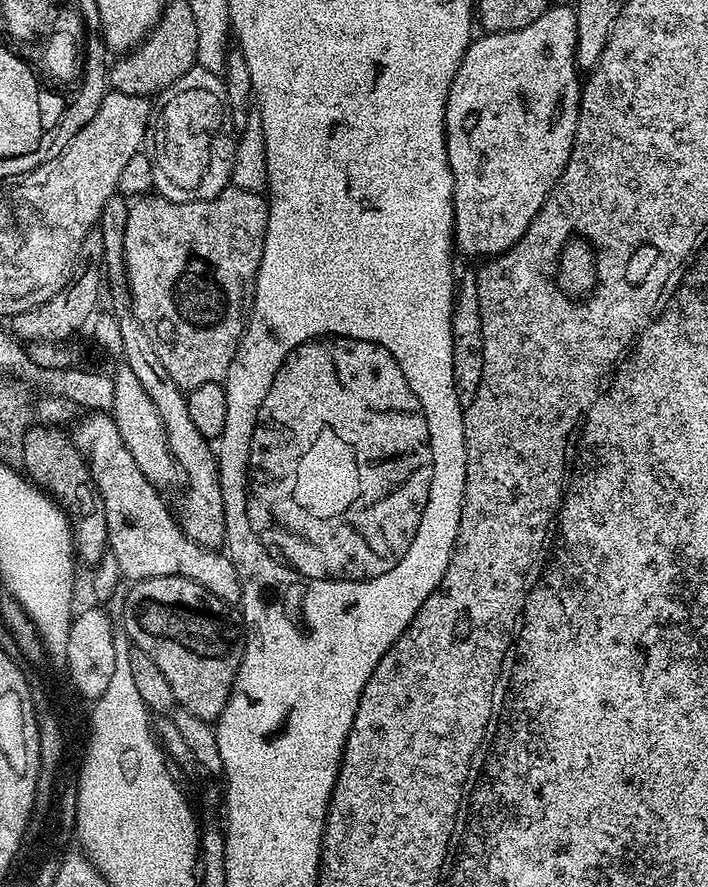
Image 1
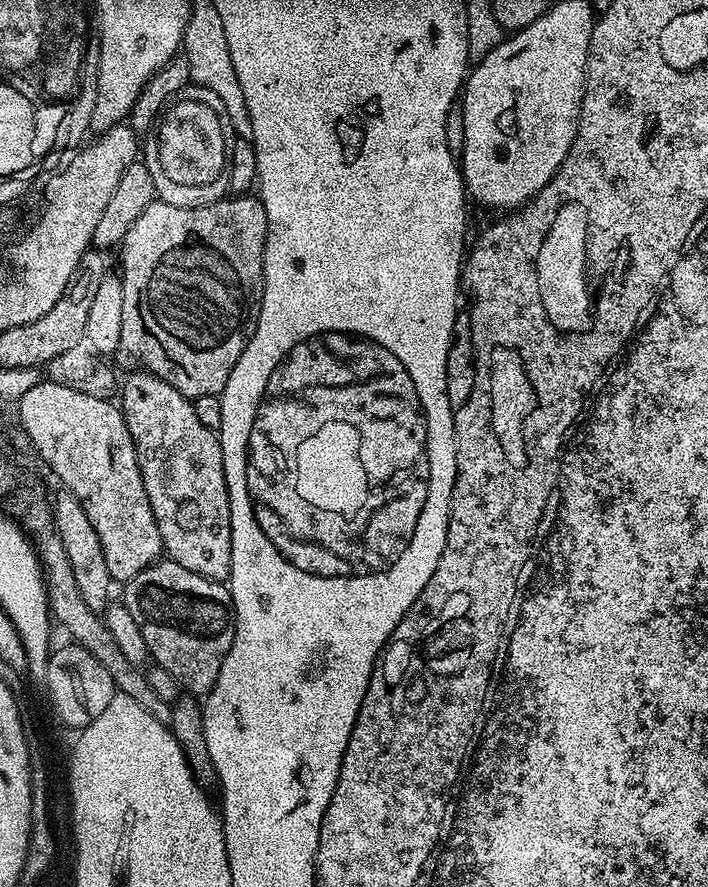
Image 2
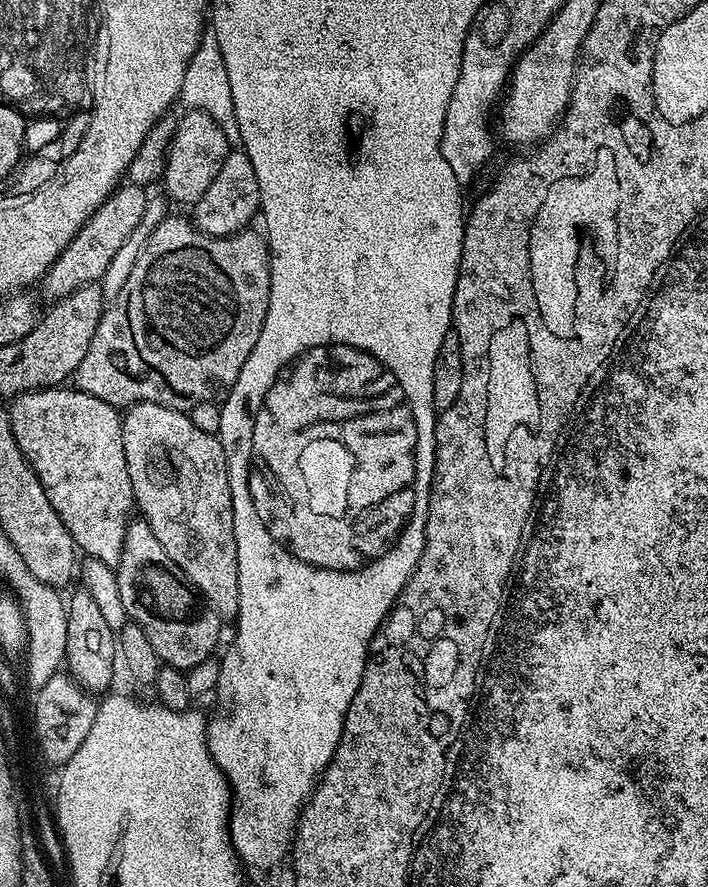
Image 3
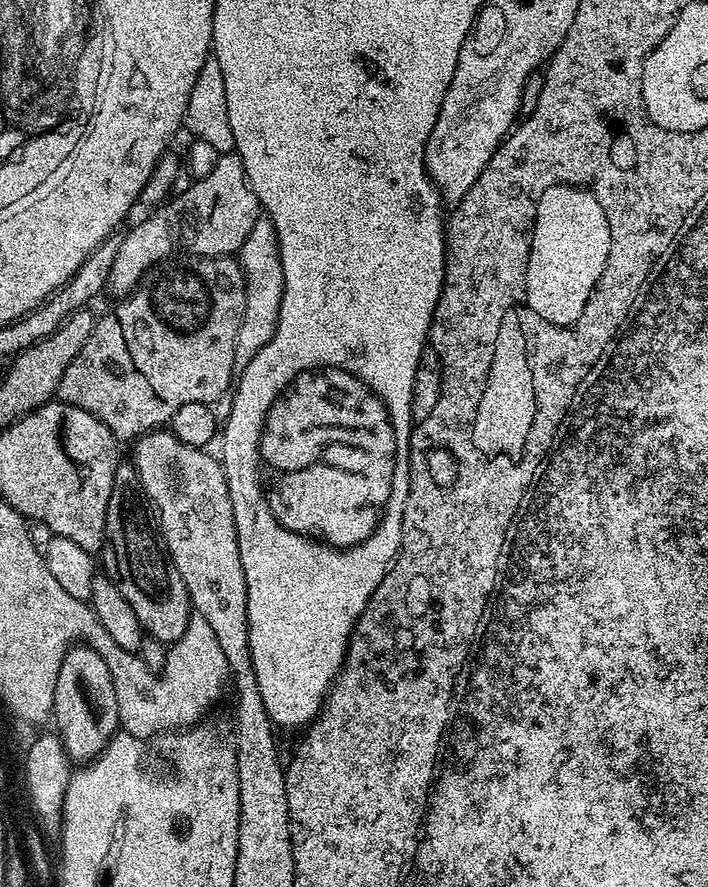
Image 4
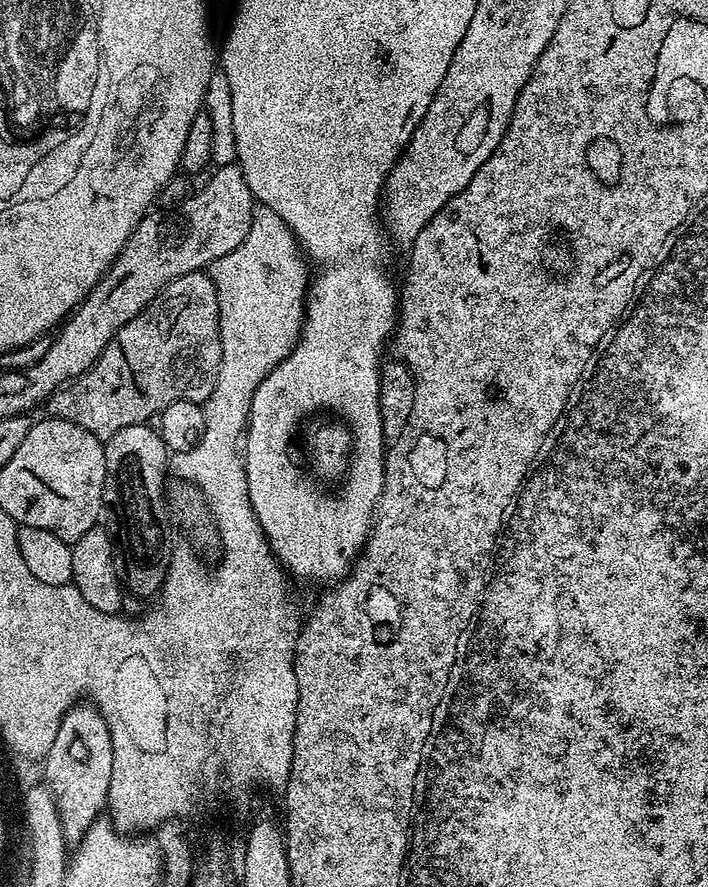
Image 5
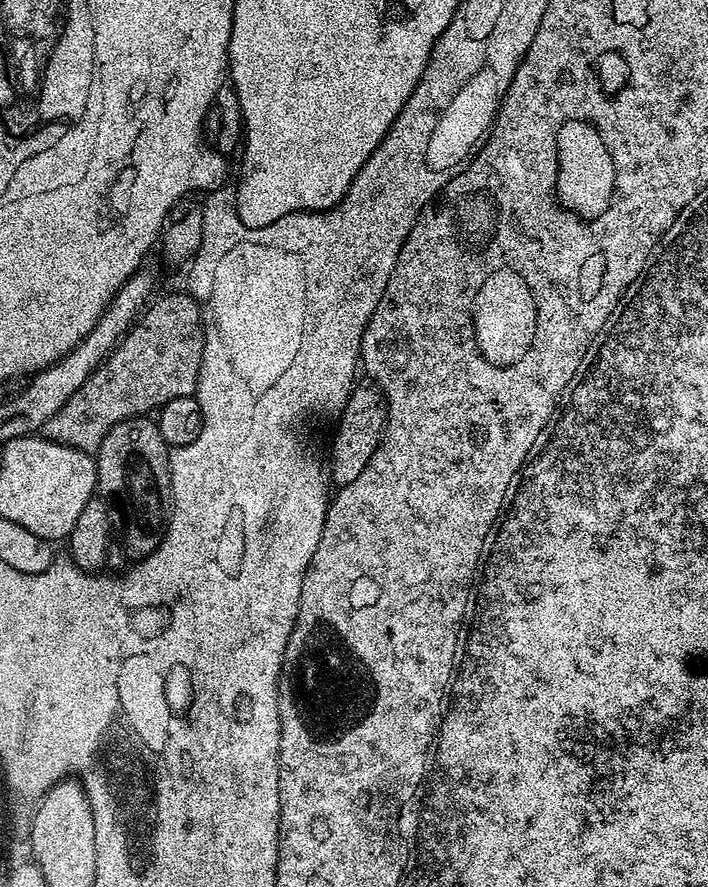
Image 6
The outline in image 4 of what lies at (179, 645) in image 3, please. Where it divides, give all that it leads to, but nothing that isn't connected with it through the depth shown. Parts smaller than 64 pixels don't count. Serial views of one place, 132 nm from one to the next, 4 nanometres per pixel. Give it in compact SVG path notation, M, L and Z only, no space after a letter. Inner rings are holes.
M120 462L116 466L114 486L110 490L110 502L106 506L103 556L108 563L107 575L118 586L122 598L130 602L134 614L138 614L138 622L144 627L145 633L167 646L182 638L182 634L186 634L188 621L194 615L192 600L188 597L186 582L182 582L182 574L178 574L174 562L168 557L168 547L164 535L160 532L160 521L156 519L156 510L152 506L152 501L144 495L144 490L140 486L140 475L132 462L126 464Z

